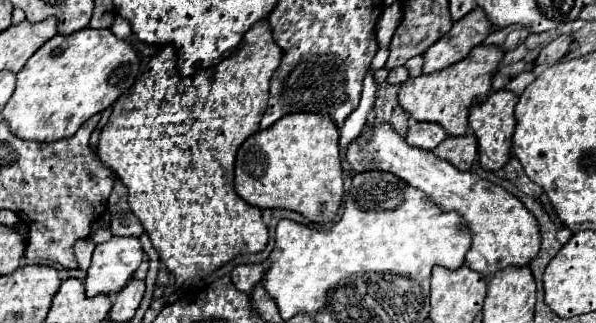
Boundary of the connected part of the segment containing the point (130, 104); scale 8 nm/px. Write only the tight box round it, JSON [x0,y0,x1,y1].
[98,19,282,283]

